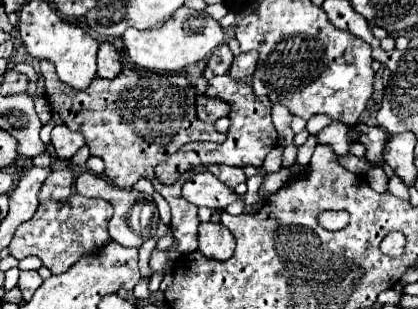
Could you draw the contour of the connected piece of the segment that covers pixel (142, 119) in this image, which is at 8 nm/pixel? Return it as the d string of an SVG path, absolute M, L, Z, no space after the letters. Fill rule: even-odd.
M40 61L40 73L46 81L44 97L52 105L52 111L72 129L80 131L92 155L102 157L106 163L106 177L116 187L128 189L138 179L150 179L154 189L170 203L174 239L180 253L196 251L198 245L198 207L182 197L182 185L186 175L172 187L158 183L154 177L154 167L166 161L182 145L192 141L214 141L222 143L224 133L218 133L214 125L204 123L196 117L194 101L196 93L188 77L174 73L154 73L154 71L130 71L124 69L116 79L94 79L88 91L76 91L62 83L56 75L52 63Z

